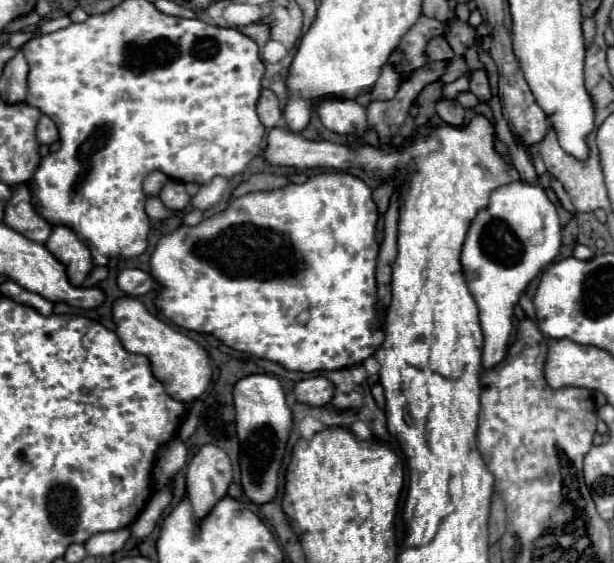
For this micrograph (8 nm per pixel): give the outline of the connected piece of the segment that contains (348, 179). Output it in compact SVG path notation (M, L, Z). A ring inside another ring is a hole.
M319 173L309 177L305 183L295 185L289 183L281 189L273 191L257 191L249 193L243 197L237 197L229 203L229 207L209 219L203 219L195 227L185 227L181 225L173 233L161 237L153 251L153 277L163 285L157 297L157 309L163 311L167 319L177 323L179 327L197 331L197 333L209 333L223 341L227 347L251 353L261 359L275 361L283 365L289 371L303 371L303 373L313 373L313 371L335 371L335 369L345 369L351 367L359 361L365 361L371 357L377 347L383 343L383 331L377 329L377 317L375 317L375 305L377 305L377 287L375 287L375 263L377 263L377 253L379 245L375 241L375 225L377 225L379 213L377 205L373 201L371 189L365 185L363 179L351 175L351 173ZM307 313L307 323L299 323L299 315Z

